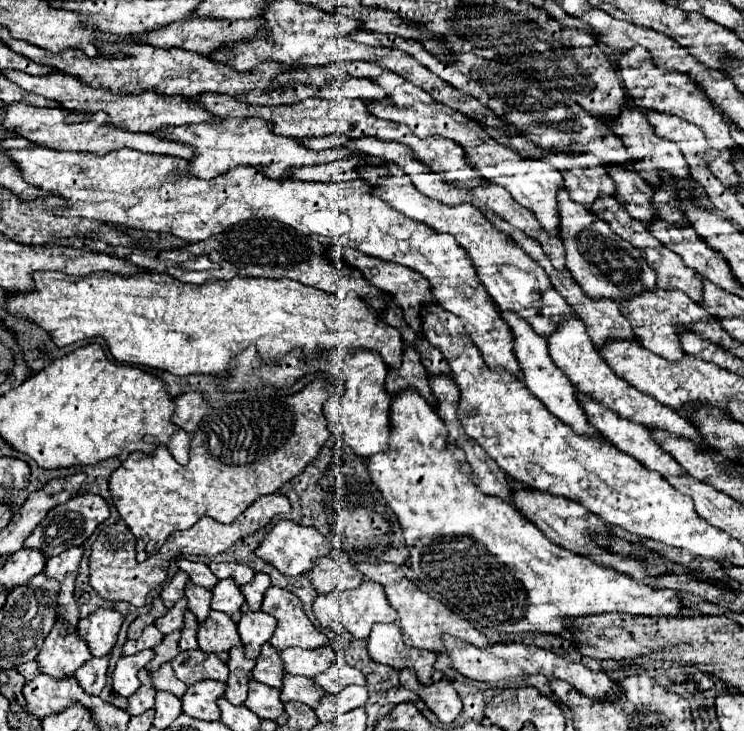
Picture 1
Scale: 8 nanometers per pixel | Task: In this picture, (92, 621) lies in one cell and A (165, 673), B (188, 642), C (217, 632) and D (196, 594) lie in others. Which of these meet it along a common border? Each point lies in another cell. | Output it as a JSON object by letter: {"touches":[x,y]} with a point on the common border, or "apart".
{"A":"apart","B":"apart","C":"apart","D":"apart"}

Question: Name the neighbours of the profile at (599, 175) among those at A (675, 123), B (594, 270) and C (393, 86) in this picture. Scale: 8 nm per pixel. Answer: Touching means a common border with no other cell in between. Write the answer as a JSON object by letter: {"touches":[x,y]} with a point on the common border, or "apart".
{"A":"apart","B":{"touches":[574,200]},"C":{"touches":[577,167]}}

